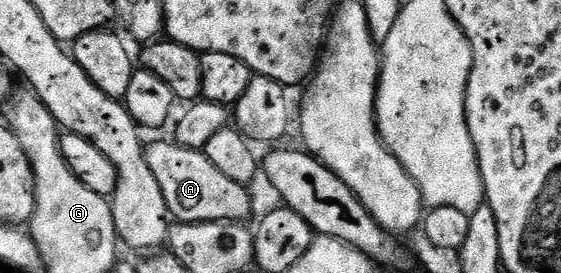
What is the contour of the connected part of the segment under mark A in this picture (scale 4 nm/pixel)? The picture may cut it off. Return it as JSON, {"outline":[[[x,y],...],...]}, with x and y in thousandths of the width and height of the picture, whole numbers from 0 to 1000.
{"outline":[[[312,513],[278,516],[257,549],[260,597],[289,685],[289,729],[296,729],[301,784],[314,810],[367,817],[369,810],[444,806],[449,780],[449,722],[437,681],[417,670],[417,656],[396,641],[364,557],[314,527]]]}

